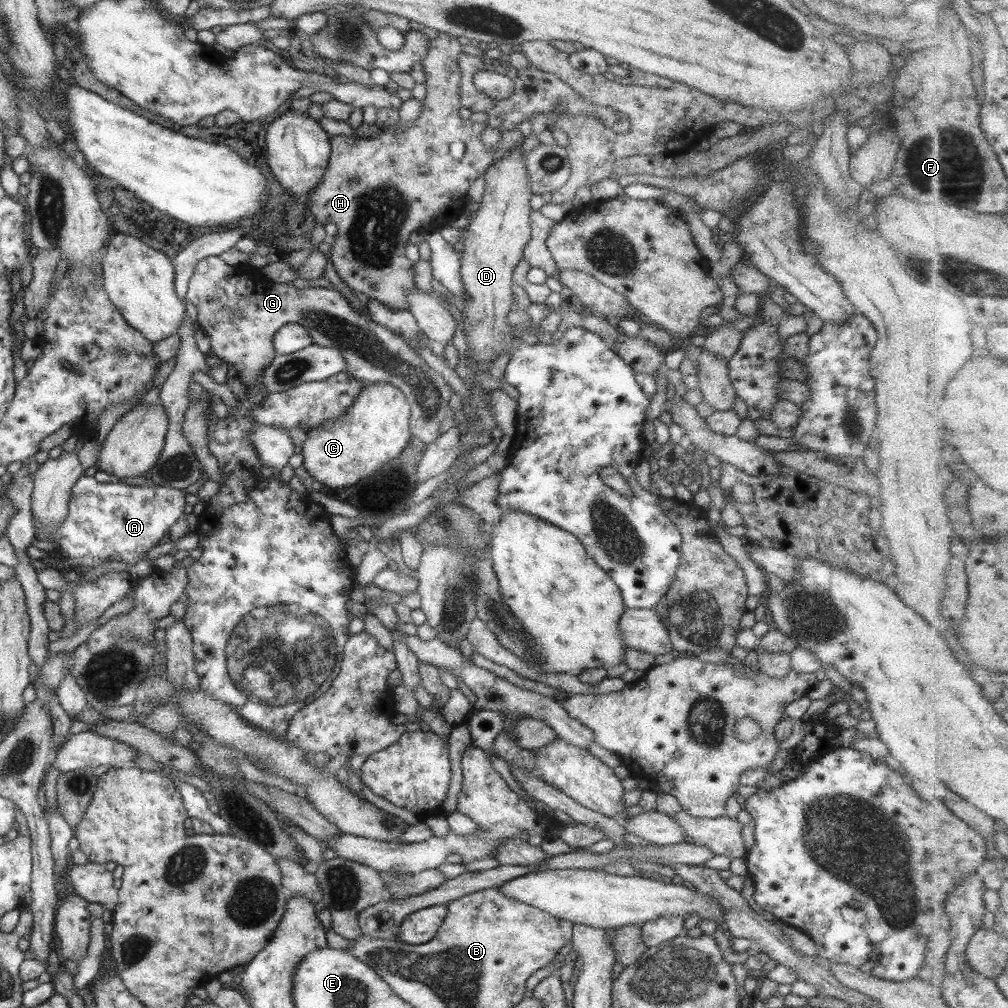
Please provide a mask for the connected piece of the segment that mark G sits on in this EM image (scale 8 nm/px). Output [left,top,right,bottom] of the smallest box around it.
[186,256,453,445]

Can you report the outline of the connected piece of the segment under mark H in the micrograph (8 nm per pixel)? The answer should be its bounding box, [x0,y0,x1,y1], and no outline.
[303,33,526,310]

